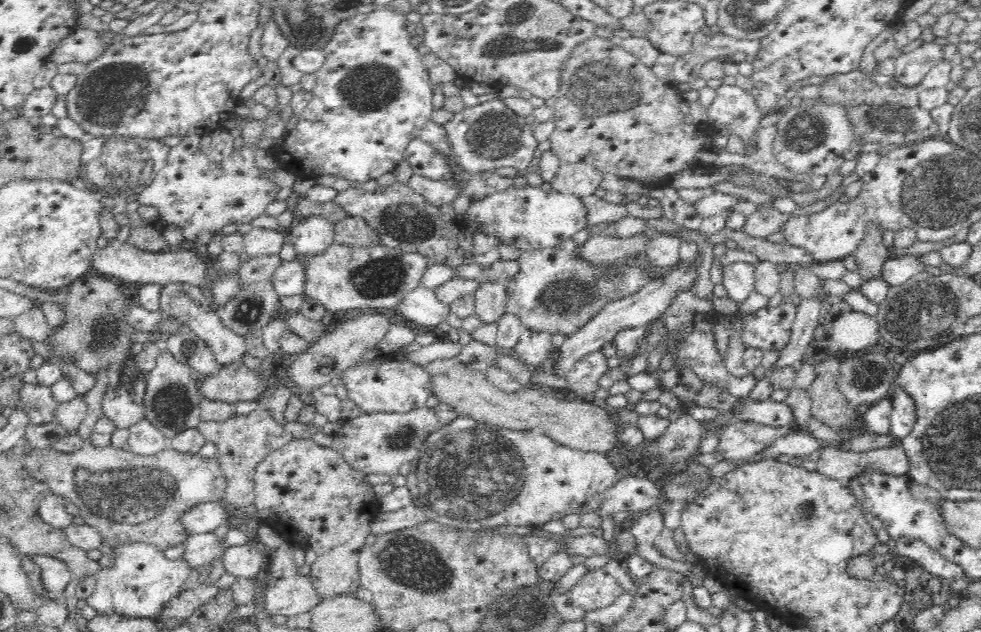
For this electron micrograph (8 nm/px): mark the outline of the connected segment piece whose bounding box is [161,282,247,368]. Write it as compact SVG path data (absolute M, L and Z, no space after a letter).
M176 282L163 286L161 293L161 309L168 316L174 316L182 320L184 325L189 328L212 349L217 362L217 367L225 367L228 364L244 364L244 356L246 356L246 338L240 335L226 331L220 323L220 316L216 311L212 311L208 307L208 300L202 296L201 288L191 283Z

